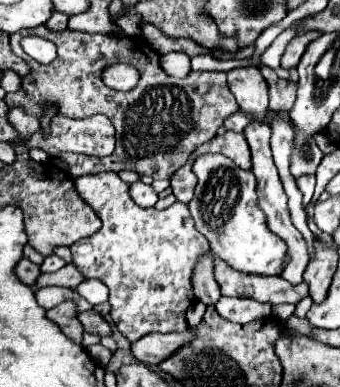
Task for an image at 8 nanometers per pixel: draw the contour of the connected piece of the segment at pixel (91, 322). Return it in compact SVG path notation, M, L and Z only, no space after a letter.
M93 310L81 312L79 320L81 320L85 332L89 332L89 334L97 334L97 336L111 336L113 334L111 324L103 316L99 316L97 312L93 312Z

